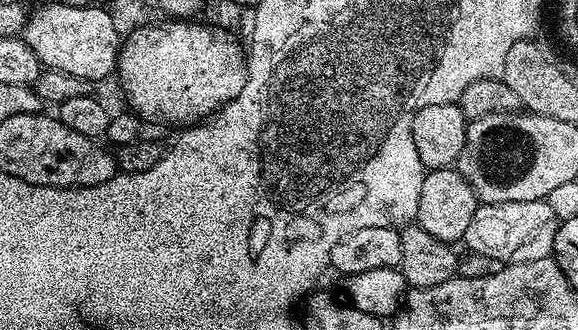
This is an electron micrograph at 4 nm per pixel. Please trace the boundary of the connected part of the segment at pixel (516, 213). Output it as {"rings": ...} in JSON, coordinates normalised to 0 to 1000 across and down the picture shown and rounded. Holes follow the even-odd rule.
{"rings":[[[941,603],[936,609],[903,609],[901,615],[860,615],[858,621],[830,618],[825,639],[818,652],[818,664],[811,673],[811,700],[804,700],[799,739],[810,742],[818,764],[829,779],[839,779],[856,797],[875,797],[879,803],[893,803],[894,797],[908,797],[922,785],[943,785],[953,779],[960,761],[960,715],[967,697],[967,658],[957,652],[957,627],[950,627],[950,615]],[[860,706],[860,718],[870,730],[863,742],[863,755],[846,748],[846,724],[849,712]]]}

